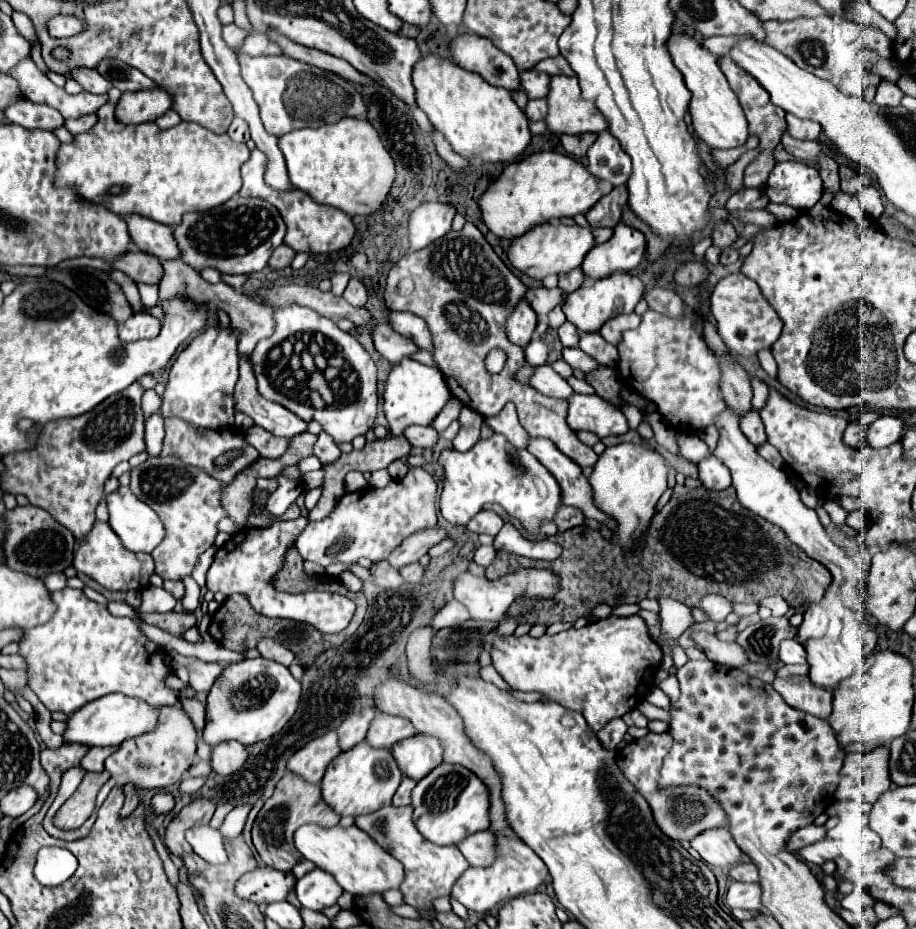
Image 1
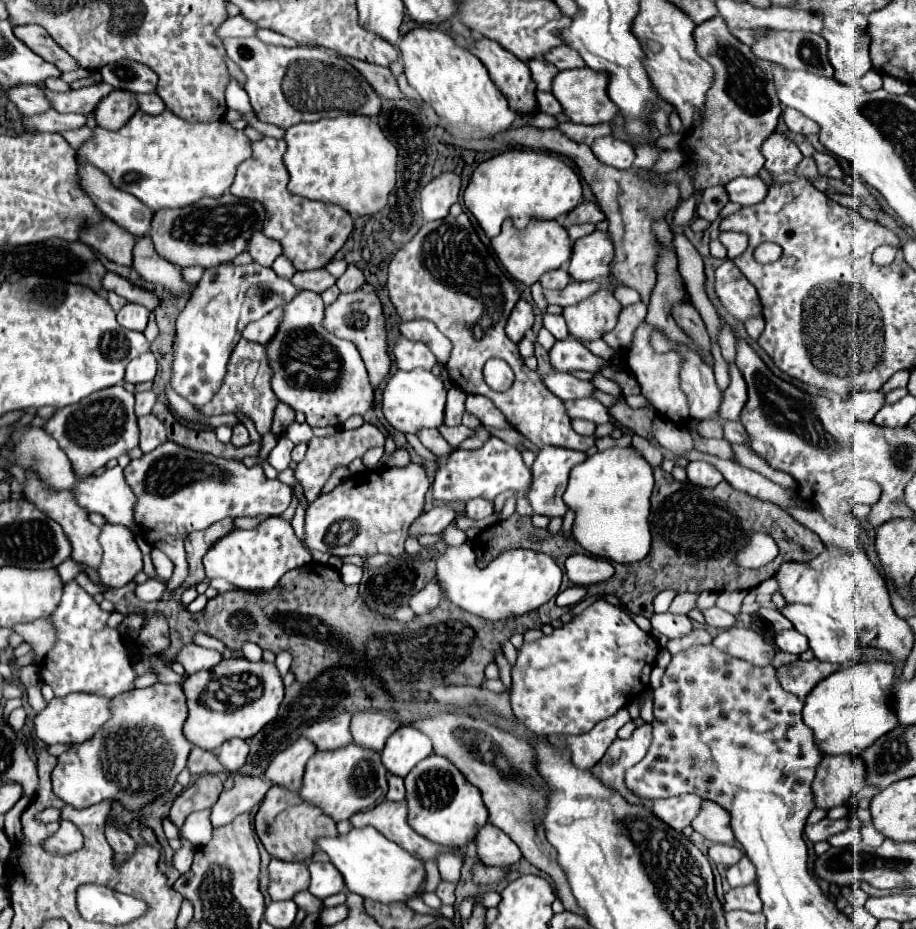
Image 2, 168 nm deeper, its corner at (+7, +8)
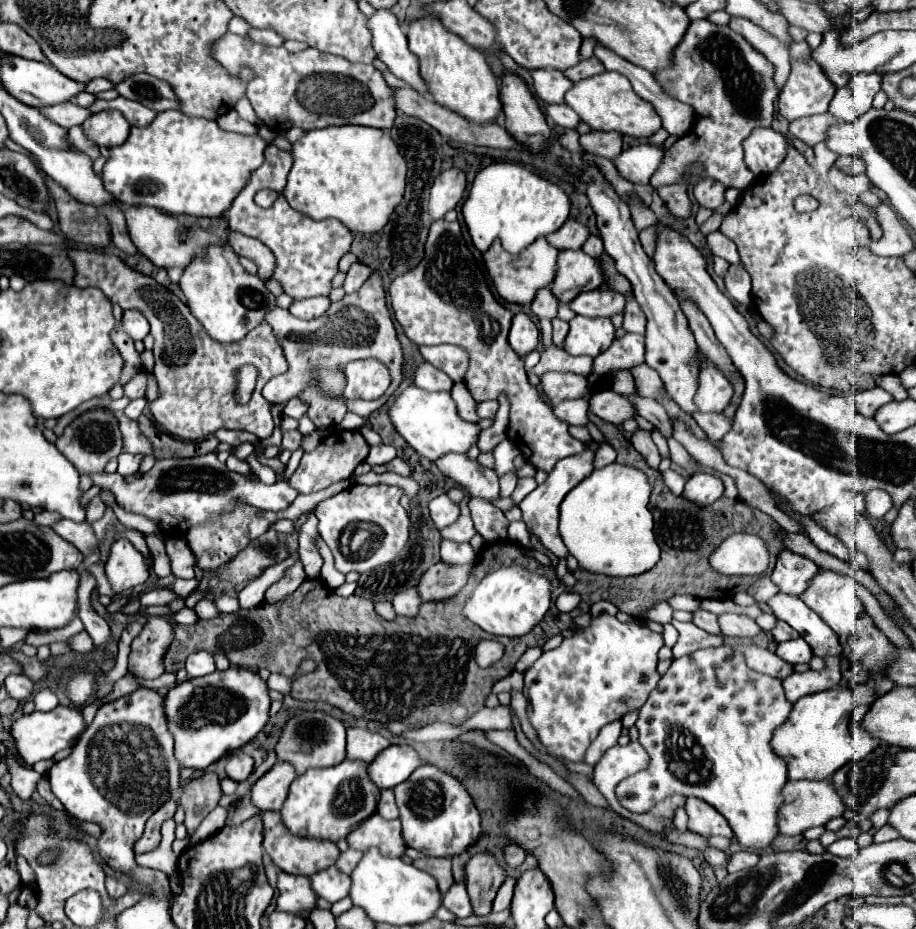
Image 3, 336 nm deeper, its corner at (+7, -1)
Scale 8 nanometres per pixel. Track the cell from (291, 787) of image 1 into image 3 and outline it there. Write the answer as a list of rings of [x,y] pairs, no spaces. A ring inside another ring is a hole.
[[[264,812],[262,814],[264,820],[264,848],[270,854],[272,862],[276,866],[280,866],[284,872],[288,874],[304,874],[304,876],[312,876],[318,870],[324,870],[328,866],[332,866],[336,862],[336,858],[340,856],[340,850],[334,842],[328,840],[320,840],[320,838],[302,838],[302,836],[294,836],[280,818],[280,812]]]

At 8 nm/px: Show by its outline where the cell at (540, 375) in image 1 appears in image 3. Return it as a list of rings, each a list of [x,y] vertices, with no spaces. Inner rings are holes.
[[[604,388],[598,392],[588,392],[584,396],[584,400],[588,402],[588,412],[600,416],[602,420],[606,420],[610,424],[620,424],[636,414],[632,404],[628,404],[628,400],[624,400],[624,396],[616,394],[610,388]]]

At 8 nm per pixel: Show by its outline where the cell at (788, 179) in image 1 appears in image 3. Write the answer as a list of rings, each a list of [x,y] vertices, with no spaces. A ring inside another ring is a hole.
[[[760,128],[748,136],[748,142],[744,144],[746,152],[746,166],[754,172],[754,176],[764,178],[784,162],[784,156],[788,154],[790,142],[786,136],[772,128]]]

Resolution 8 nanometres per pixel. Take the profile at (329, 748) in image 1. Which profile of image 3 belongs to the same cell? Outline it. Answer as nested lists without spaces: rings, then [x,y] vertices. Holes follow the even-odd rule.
[[[276,762],[256,784],[252,786],[252,804],[262,812],[280,810],[290,784],[296,780],[296,770],[290,762]]]

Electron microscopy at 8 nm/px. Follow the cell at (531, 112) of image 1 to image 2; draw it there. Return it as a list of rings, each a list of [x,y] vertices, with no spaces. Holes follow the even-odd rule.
[[[538,91],[538,93],[536,93],[536,97],[538,97],[540,111],[544,111],[544,113],[548,113],[548,115],[560,115],[560,113],[562,113],[562,107],[560,107],[558,99],[556,99],[552,93]]]

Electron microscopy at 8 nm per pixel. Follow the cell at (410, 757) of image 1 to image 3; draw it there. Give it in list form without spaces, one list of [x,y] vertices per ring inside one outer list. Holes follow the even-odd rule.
[[[392,744],[368,764],[368,774],[378,788],[394,788],[422,764],[418,752],[408,744]]]

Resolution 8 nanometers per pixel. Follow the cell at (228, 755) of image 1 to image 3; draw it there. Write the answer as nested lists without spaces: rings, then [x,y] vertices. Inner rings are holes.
[[[236,752],[228,758],[228,764],[226,764],[226,776],[236,780],[236,782],[244,782],[254,770],[254,760],[244,754],[244,752]]]

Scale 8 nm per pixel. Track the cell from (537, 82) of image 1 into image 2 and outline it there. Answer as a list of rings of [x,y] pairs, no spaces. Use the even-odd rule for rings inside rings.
[[[530,59],[528,67],[532,71],[532,79],[538,85],[538,89],[540,91],[550,91],[552,89],[552,79],[556,77],[558,69],[552,63],[548,63],[546,59]]]

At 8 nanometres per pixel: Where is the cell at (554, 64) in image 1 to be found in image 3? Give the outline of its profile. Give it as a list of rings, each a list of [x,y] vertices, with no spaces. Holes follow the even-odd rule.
[[[592,56],[592,58],[582,58],[576,66],[568,68],[568,70],[564,72],[564,76],[570,78],[572,82],[580,82],[580,80],[584,80],[584,78],[602,74],[604,70],[606,70],[606,68],[600,64],[600,60],[598,60],[596,56]]]

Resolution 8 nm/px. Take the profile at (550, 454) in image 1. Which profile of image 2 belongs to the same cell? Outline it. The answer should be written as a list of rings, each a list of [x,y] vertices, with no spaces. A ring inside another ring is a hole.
[[[562,447],[540,449],[532,465],[532,487],[526,495],[534,513],[544,517],[562,517],[568,511],[562,501],[562,493],[572,467],[582,461],[586,461],[586,453],[582,451]]]

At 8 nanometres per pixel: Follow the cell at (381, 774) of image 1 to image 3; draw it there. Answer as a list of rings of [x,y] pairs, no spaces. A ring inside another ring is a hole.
[[[344,760],[330,768],[310,768],[298,776],[280,814],[286,828],[296,836],[338,842],[376,812],[378,794],[378,786],[368,776],[368,764],[364,760]]]

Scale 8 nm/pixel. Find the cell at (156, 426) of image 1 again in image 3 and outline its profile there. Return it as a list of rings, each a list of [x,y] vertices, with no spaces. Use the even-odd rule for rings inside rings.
[[[136,398],[136,400],[132,400],[132,402],[128,404],[128,408],[124,410],[124,414],[126,414],[128,418],[134,418],[134,420],[138,420],[138,416],[144,412],[146,404],[148,404],[148,400],[146,400],[146,398]]]

